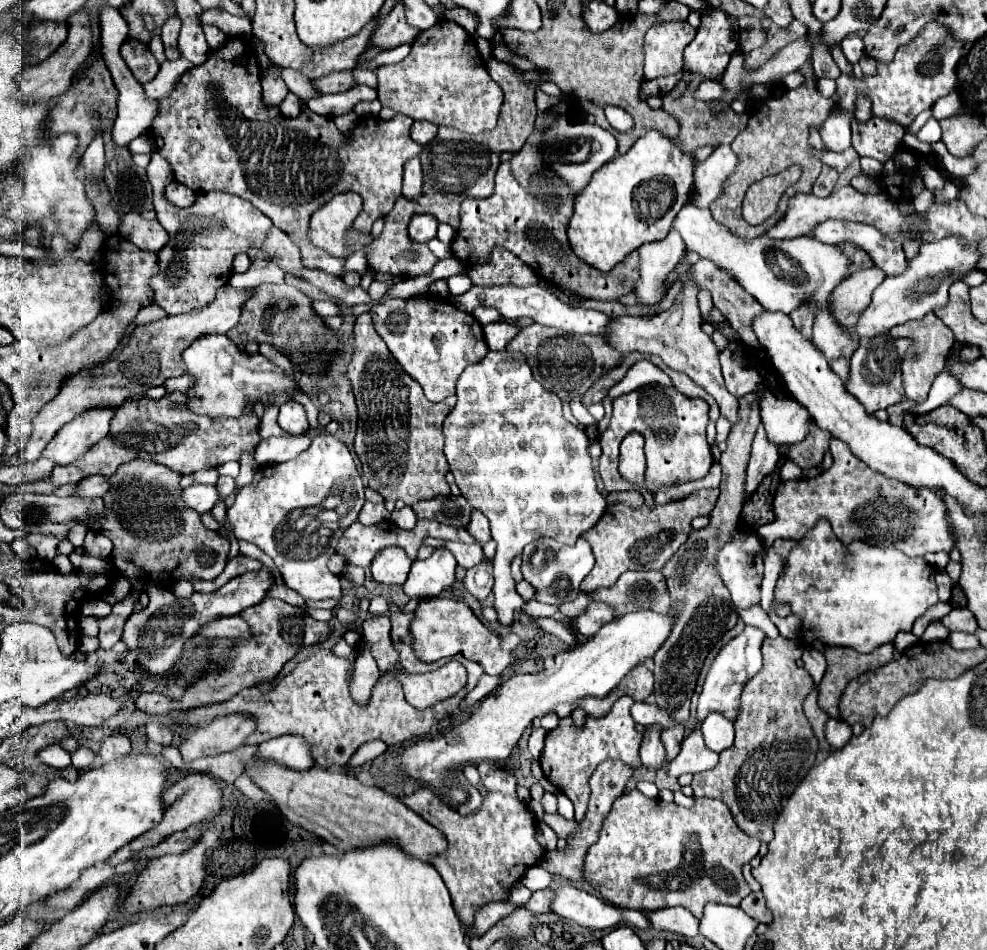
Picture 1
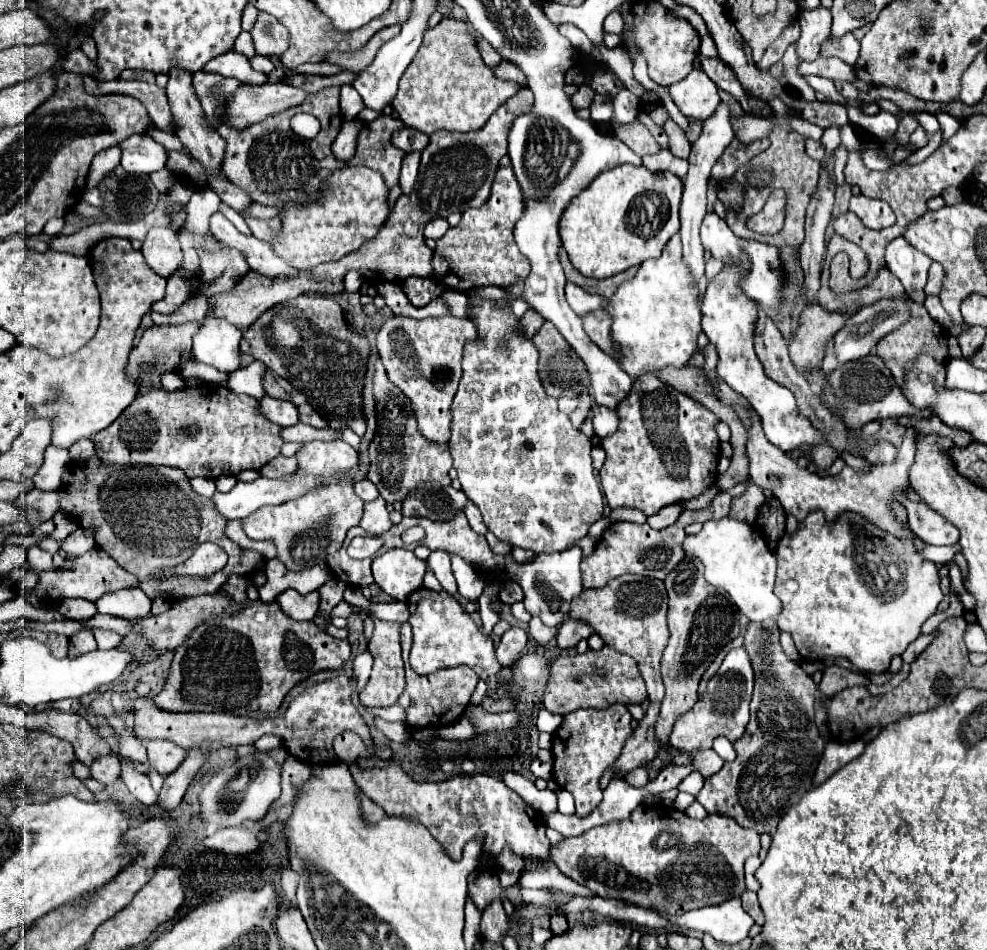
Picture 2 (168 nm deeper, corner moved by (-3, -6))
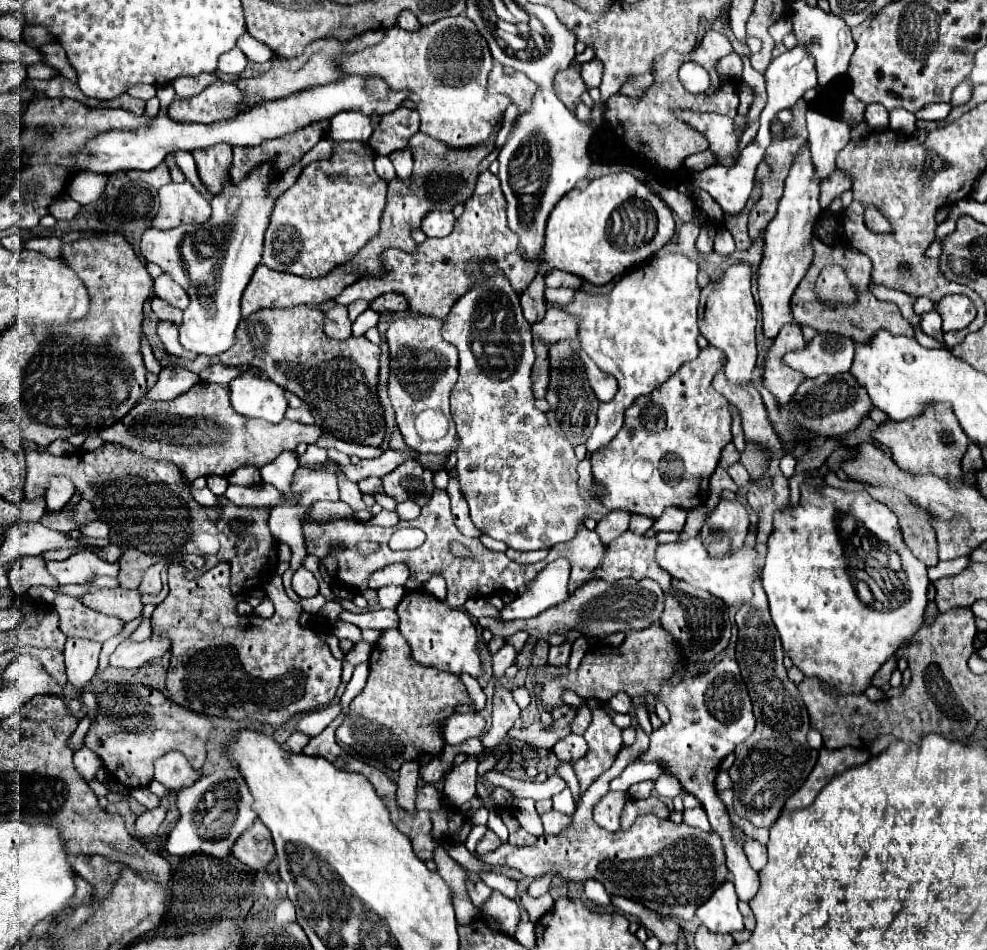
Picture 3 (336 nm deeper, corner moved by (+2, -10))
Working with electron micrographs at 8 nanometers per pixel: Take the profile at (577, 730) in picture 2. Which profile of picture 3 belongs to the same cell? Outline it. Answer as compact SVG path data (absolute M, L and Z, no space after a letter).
M601 708L593 710L593 722L585 732L585 740L589 744L589 754L573 762L581 792L589 788L589 782L595 782L607 768L611 768L623 748L621 728L617 728Z

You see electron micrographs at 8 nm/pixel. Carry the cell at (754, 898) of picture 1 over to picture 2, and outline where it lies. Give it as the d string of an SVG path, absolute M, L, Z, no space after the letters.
M744 892L744 894L742 894L742 908L754 918L754 922L756 922L758 926L764 924L764 914L762 914L758 896L756 896L754 892Z

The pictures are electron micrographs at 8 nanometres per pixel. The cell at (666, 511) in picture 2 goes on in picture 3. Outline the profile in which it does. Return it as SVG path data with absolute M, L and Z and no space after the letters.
M667 508L661 518L655 520L653 528L647 532L647 536L655 536L657 532L681 532L687 518L687 510L683 508Z

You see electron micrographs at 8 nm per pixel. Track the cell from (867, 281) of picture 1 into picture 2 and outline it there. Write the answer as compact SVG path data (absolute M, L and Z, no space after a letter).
M818 302L804 308L800 326L790 340L790 358L798 370L818 368L826 354L826 344L850 320L848 312L828 312Z

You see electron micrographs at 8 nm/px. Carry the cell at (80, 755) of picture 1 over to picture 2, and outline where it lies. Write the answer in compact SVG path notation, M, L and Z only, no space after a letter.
M102 756L90 766L92 778L96 778L102 784L110 784L120 776L120 760L118 756Z

